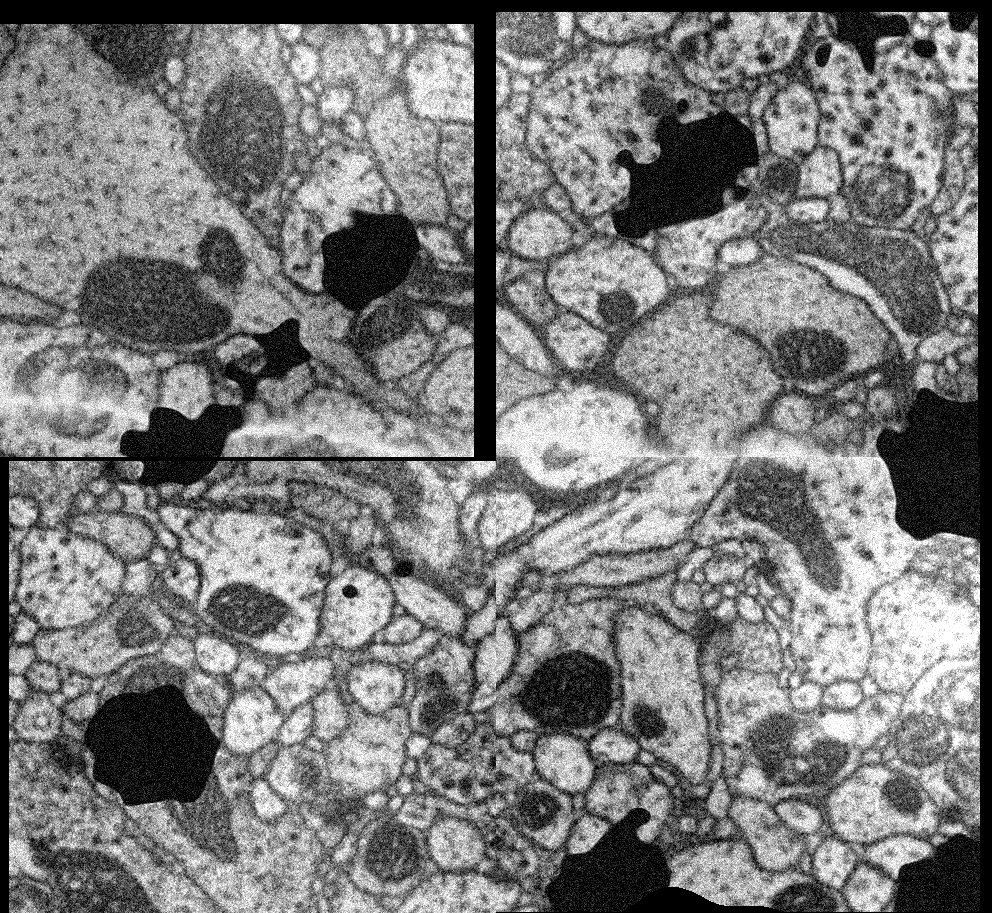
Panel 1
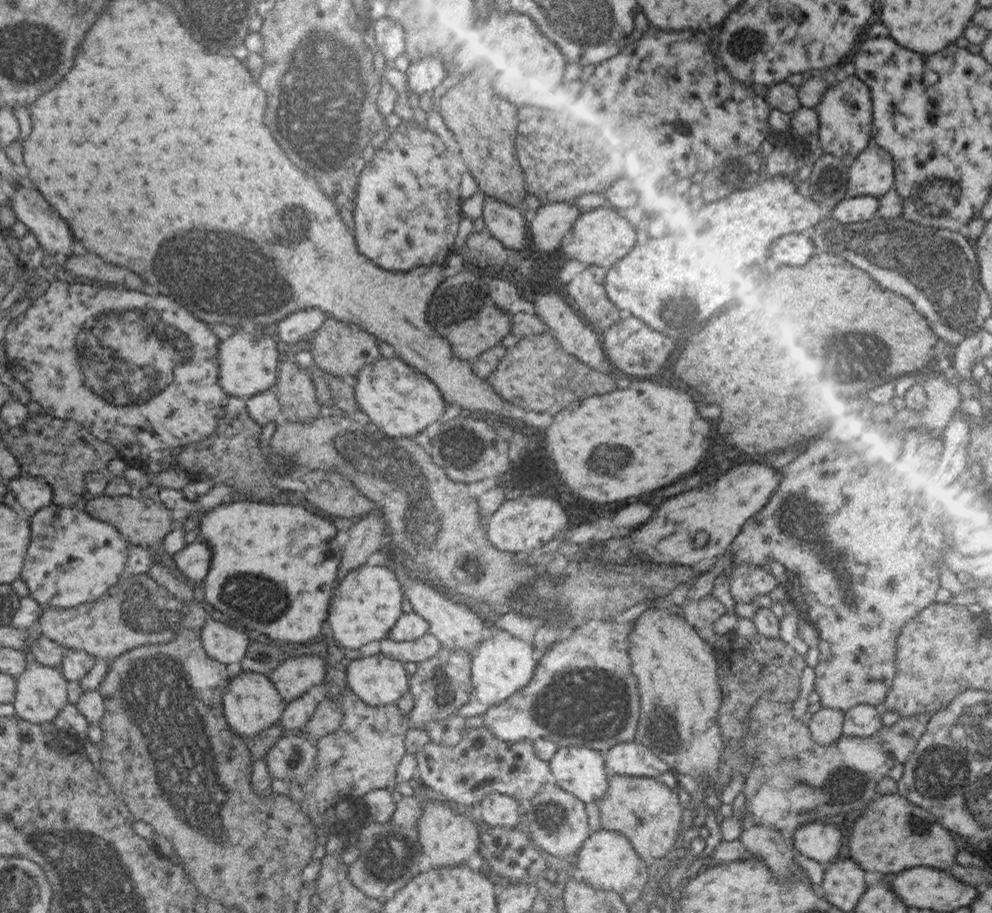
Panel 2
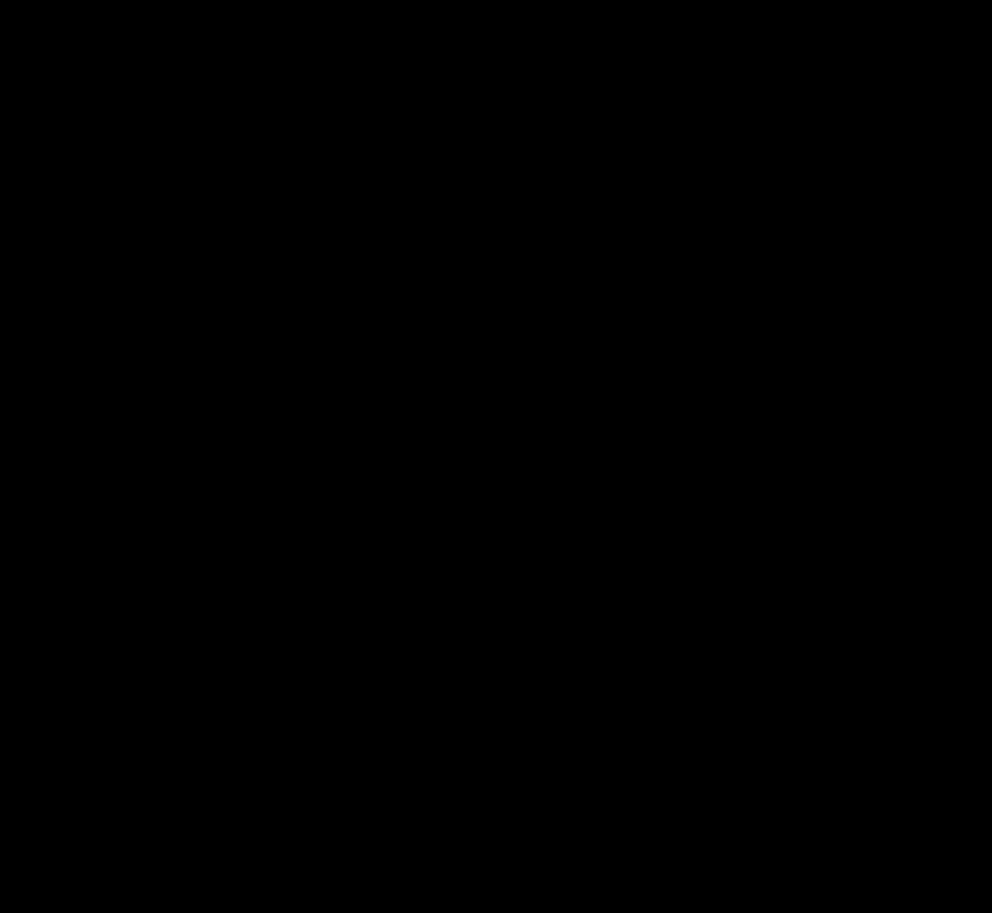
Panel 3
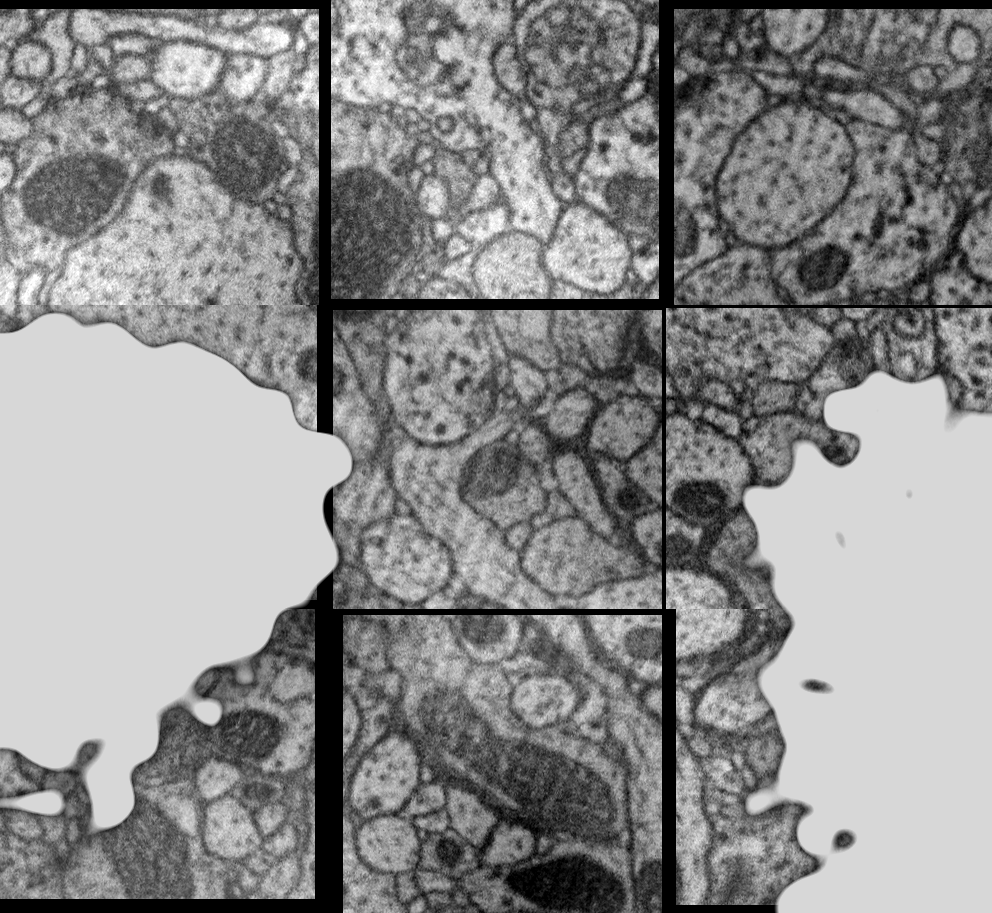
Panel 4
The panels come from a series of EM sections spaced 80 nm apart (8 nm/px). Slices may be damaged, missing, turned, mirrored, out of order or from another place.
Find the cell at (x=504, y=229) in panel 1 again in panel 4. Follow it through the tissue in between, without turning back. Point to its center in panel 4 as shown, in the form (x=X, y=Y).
(x=572, y=412)

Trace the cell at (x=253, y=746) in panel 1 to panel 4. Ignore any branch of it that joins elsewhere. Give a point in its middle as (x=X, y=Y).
(x=229, y=831)

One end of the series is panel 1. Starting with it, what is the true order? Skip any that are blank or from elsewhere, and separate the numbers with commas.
1, 2, 4

